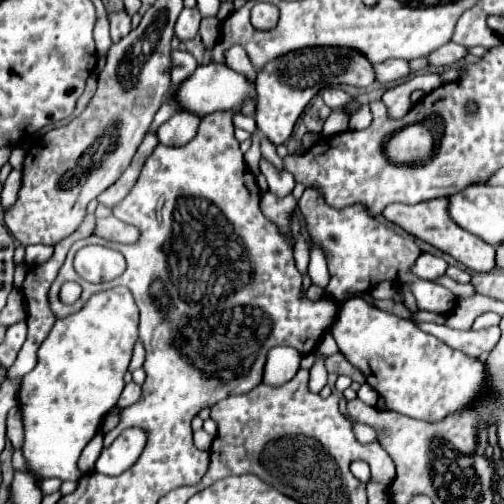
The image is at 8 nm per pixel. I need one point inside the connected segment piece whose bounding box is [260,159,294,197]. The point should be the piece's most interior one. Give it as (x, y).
(281, 183)

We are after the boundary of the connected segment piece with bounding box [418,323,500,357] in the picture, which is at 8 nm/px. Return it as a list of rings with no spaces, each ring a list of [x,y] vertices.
[[[420,323],[418,327],[434,337],[438,337],[446,345],[450,345],[452,349],[458,349],[458,351],[472,355],[472,357],[480,357],[480,355],[492,351],[500,339],[498,325],[488,327],[488,329],[480,329],[480,331],[474,331],[474,329],[456,331],[456,329],[450,329],[446,325],[438,325],[438,323]]]

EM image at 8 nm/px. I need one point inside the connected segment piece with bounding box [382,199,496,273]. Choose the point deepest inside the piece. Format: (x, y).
(429, 220)

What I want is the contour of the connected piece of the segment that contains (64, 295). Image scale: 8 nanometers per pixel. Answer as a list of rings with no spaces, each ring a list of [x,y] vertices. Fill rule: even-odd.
[[[66,282],[60,290],[59,298],[65,304],[72,304],[79,299],[82,288],[76,282]]]

